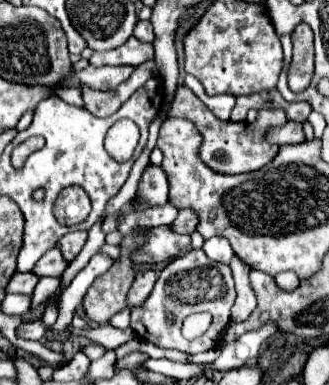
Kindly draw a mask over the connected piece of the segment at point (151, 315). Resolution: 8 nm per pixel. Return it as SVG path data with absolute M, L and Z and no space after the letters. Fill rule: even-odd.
M193 249L193 251L173 259L161 271L161 275L155 283L155 289L149 295L149 299L145 301L145 305L131 309L131 327L137 331L137 335L141 335L141 321L143 321L147 341L151 341L157 347L179 349L183 353L193 355L193 353L207 351L219 343L219 337L229 323L229 311L231 311L233 303L235 303L235 283L233 283L233 275L231 275L229 265L211 261L203 249L197 249L197 251ZM181 299L197 299L197 301L195 303L183 303ZM197 311L211 311L213 323L211 323L207 335L201 335L199 339L189 341L181 335L181 323L187 315L197 313ZM167 313L173 313L177 317L175 325L167 325Z

